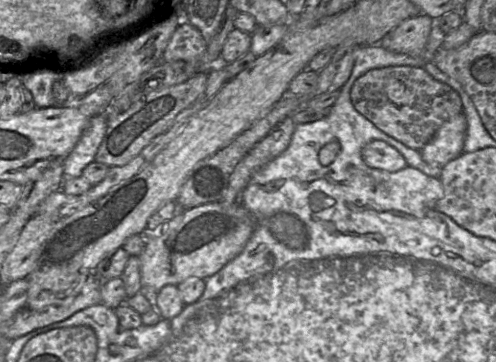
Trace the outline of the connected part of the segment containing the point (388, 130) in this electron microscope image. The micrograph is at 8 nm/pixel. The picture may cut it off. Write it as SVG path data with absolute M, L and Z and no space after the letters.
M388 66L371 69L354 82L350 96L360 114L387 135L415 150L421 150L446 121L463 112L459 94L449 85L434 79L423 67Z

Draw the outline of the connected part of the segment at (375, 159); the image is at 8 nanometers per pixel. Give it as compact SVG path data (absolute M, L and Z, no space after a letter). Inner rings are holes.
M373 140L362 149L362 158L371 168L398 172L407 166L403 155L384 141Z

